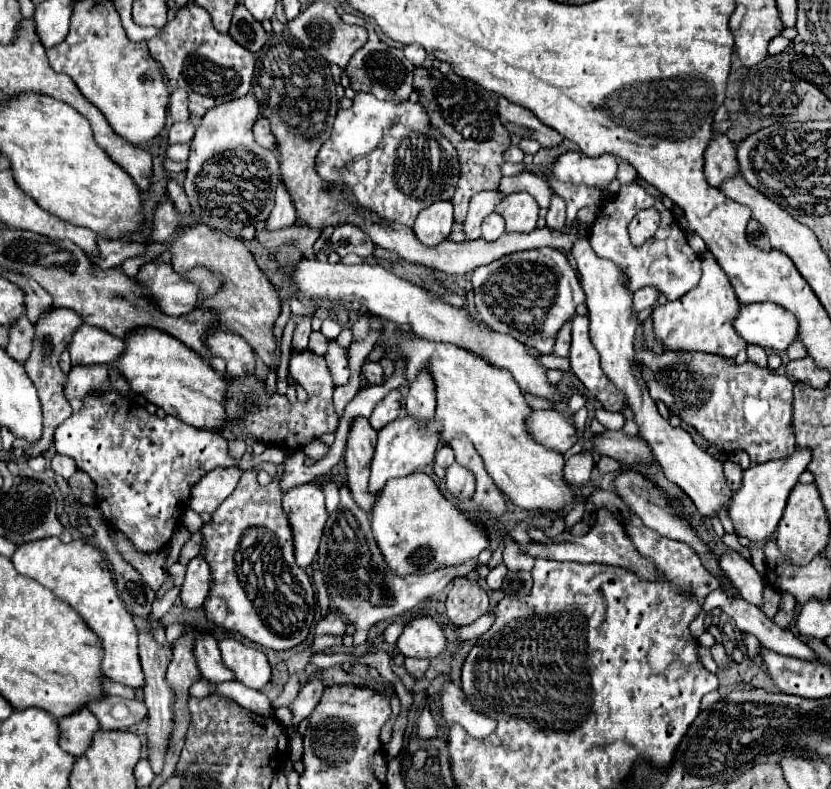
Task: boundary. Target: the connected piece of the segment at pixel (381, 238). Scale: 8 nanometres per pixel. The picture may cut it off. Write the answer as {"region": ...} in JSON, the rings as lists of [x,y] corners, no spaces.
{"region":[[[287,28],[281,34],[271,34],[267,44],[255,54],[255,74],[251,84],[253,96],[259,102],[261,114],[265,114],[271,122],[271,132],[275,136],[275,150],[279,158],[281,168],[281,180],[291,194],[297,222],[301,226],[309,228],[329,228],[329,226],[343,226],[353,224],[359,226],[375,246],[385,248],[397,256],[401,256],[407,262],[423,264],[441,272],[449,274],[469,274],[477,266],[485,266],[489,262],[495,262],[507,254],[521,252],[521,250],[533,250],[551,246],[557,250],[571,250],[577,236],[587,234],[585,224],[577,224],[563,230],[551,232],[545,228],[535,228],[531,234],[503,234],[497,242],[485,242],[483,238],[473,242],[451,242],[445,240],[437,246],[423,246],[417,238],[413,228],[395,224],[395,222],[383,222],[375,218],[371,212],[359,208],[353,204],[351,194],[339,190],[339,186],[327,186],[315,172],[315,156],[323,142],[331,134],[331,126],[337,114],[337,94],[335,94],[335,82],[329,72],[329,62],[319,56],[313,48],[301,44]]]}

